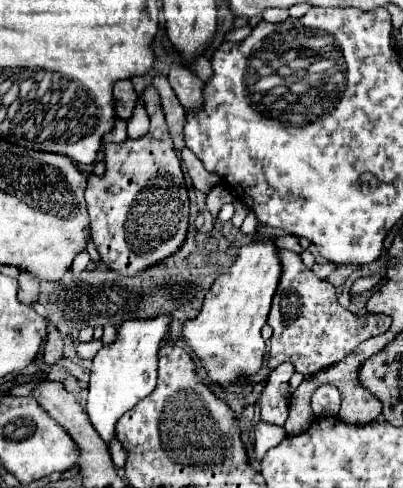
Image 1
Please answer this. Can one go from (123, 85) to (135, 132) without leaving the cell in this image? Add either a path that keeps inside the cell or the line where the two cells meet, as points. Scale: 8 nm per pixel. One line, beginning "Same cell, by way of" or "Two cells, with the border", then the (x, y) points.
Two cells, with the border (127, 123), (132, 119), (132, 116), (134, 115), (134, 110), (136, 109), (137, 103), (140, 100)

